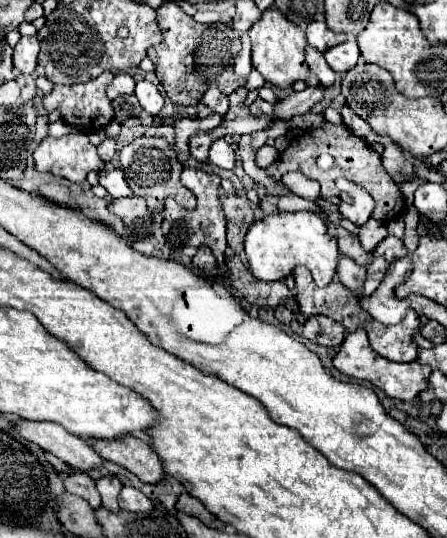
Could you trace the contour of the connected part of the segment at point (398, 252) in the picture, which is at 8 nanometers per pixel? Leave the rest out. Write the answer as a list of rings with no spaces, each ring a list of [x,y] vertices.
[[[386,236],[386,238],[378,244],[378,248],[374,248],[374,252],[372,252],[372,256],[380,256],[380,258],[384,258],[386,262],[394,262],[394,260],[402,258],[404,254],[406,254],[406,248],[404,248],[402,240],[396,238],[396,236]]]

